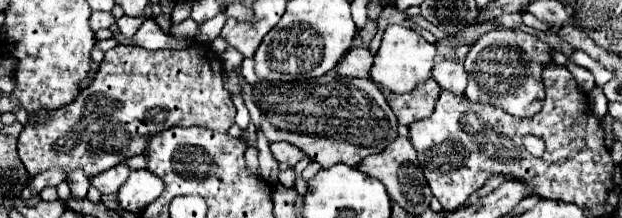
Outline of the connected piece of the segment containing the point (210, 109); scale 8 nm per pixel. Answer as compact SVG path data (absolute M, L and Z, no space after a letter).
M116 44L112 50L108 50L104 54L104 60L100 62L100 68L98 72L94 74L92 82L80 92L80 96L76 96L70 104L62 106L62 108L56 108L54 112L34 112L34 116L28 116L28 122L18 138L18 154L20 154L20 160L22 164L26 166L28 174L30 176L36 176L44 170L50 170L50 168L62 168L66 174L70 174L72 170L84 170L84 174L88 178L92 176L98 176L100 172L106 172L110 168L114 168L116 164L136 156L136 154L142 154L146 150L146 144L150 142L150 138L154 134L158 134L160 130L166 130L166 128L174 128L174 126L202 126L202 128L208 128L212 132L220 132L220 134L228 134L228 128L234 124L234 116L236 116L236 108L232 104L232 98L230 98L230 92L224 90L222 86L222 60L220 56L206 44L192 44L190 48L186 50L146 50L146 48L140 48L140 46L130 46L130 44Z

